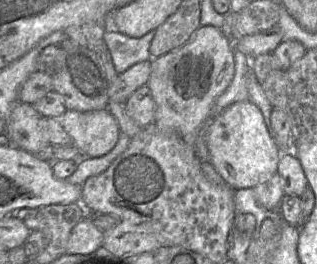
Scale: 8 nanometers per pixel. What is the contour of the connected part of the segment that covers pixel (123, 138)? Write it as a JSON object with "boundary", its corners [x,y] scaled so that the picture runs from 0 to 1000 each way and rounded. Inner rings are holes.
{"boundary":[[[379,500],[366,549],[344,580],[303,598],[256,598],[243,614],[240,644],[208,686],[230,701],[259,705],[278,674],[325,655],[401,564],[407,538],[410,523]]]}

